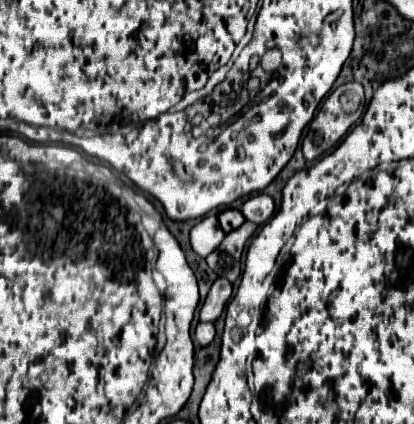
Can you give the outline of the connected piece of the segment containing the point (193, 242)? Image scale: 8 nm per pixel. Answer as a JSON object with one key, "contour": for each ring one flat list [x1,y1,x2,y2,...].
{"contour":[[214,212,206,214,200,222,196,222,190,230,190,246,192,250,206,258,210,252,214,252,218,248,218,244,222,242,226,234,222,232,222,228,218,226,218,218]]}

